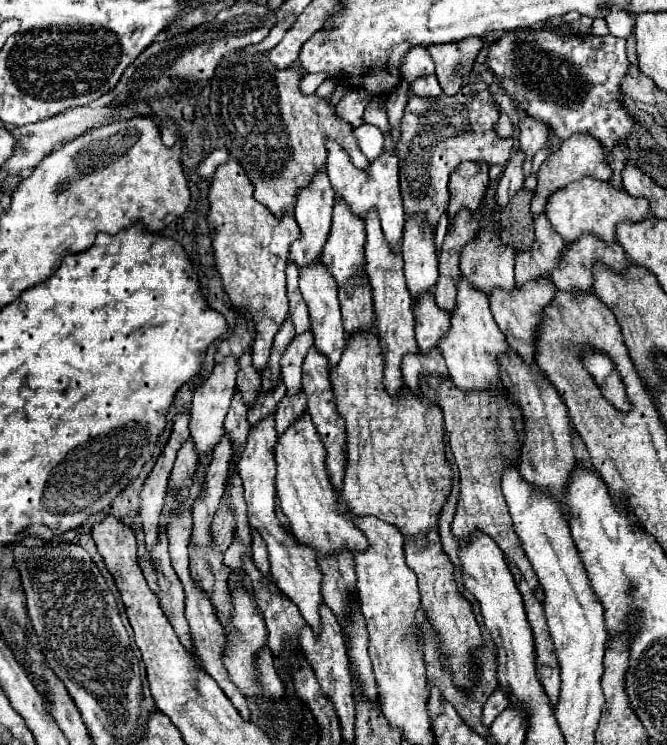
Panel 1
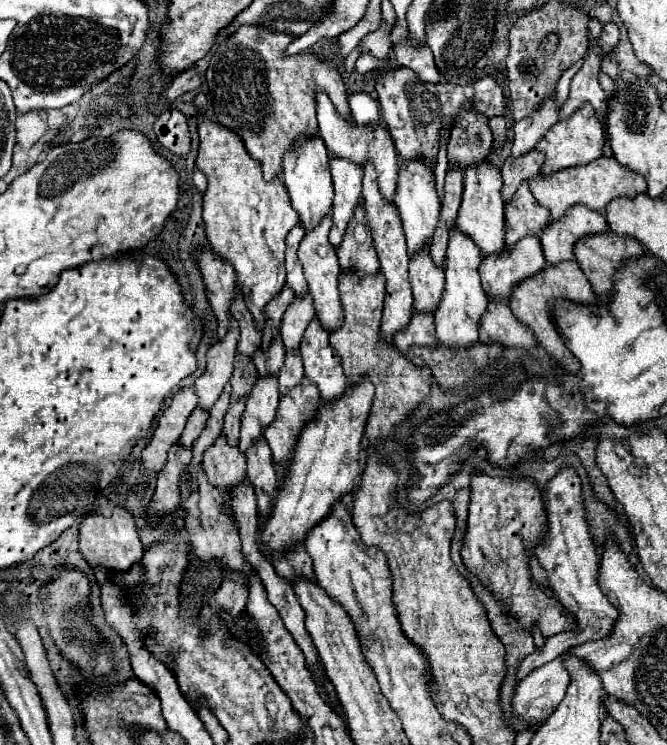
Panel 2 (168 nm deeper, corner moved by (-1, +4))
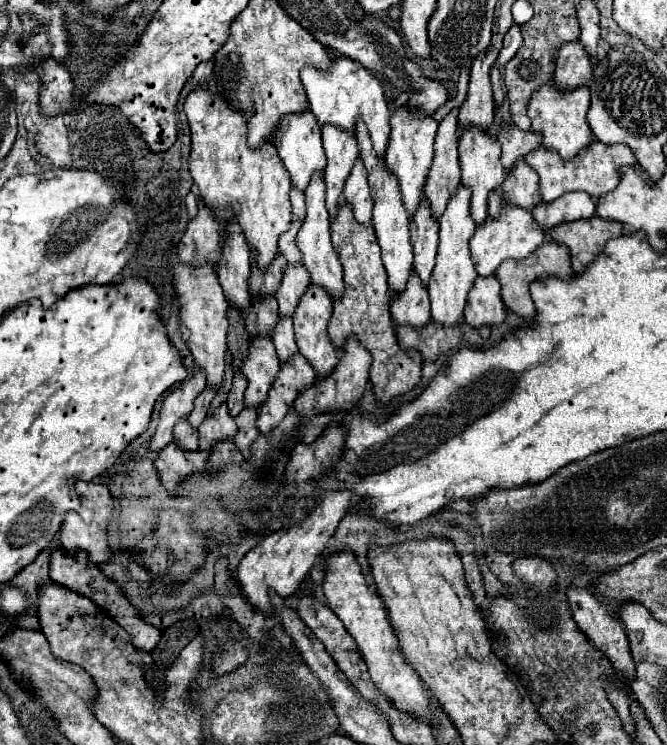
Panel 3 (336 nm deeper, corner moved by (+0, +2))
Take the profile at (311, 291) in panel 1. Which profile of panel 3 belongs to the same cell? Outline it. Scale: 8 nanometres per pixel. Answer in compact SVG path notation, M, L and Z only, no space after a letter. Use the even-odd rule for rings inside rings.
M315 175L305 191L305 201L307 201L307 217L303 221L303 227L297 235L297 247L303 255L303 265L307 267L309 275L311 275L311 283L323 287L331 299L339 299L339 295L345 291L343 285L343 275L341 275L341 263L339 257L333 251L331 245L331 235L329 235L329 215L327 215L327 207L325 207L325 183L323 177Z

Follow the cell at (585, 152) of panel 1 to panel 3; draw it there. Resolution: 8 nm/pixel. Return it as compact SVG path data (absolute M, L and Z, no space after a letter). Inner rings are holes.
M553 83L543 85L539 87L539 91L533 93L531 103L529 103L527 115L531 119L531 131L539 133L543 137L543 147L557 151L563 161L575 159L595 139L587 123L589 107L591 107L589 87L577 87L573 91L559 91L553 87Z

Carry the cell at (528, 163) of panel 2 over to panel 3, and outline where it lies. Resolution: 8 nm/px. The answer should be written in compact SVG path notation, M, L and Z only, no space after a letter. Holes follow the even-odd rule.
M503 125L497 135L497 141L501 143L501 165L505 171L511 171L519 159L525 159L541 145L539 133L521 131L515 125Z

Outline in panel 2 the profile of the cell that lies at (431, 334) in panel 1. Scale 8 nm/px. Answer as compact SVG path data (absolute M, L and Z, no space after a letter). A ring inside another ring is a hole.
M428 247L410 257L410 285L414 291L414 309L434 311L444 291L444 269L432 261Z

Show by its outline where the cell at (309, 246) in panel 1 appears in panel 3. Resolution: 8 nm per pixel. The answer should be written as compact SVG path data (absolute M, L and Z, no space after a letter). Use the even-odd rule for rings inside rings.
M305 111L301 115L283 117L277 131L275 131L275 145L277 145L277 153L283 161L295 189L305 191L315 173L325 173L325 153L323 153L323 145L321 145L321 127L319 127L317 119L311 115L311 111Z

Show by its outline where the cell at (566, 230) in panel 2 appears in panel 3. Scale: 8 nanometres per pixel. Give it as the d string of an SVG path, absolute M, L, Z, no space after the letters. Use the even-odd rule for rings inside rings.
M583 191L569 193L569 195L561 195L559 199L555 199L551 203L537 205L531 213L543 231L551 231L553 227L557 227L561 223L573 223L579 219L593 217L595 199L585 195Z

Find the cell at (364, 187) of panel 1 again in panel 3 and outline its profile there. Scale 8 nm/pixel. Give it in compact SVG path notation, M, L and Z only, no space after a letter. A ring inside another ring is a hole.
M339 57L327 71L317 71L313 67L305 67L301 71L301 81L307 91L311 111L317 117L319 125L333 125L333 127L339 127L341 131L353 133L357 119L361 119L369 129L373 149L375 149L379 161L381 163L385 161L389 133L391 133L391 127L389 127L391 111L387 107L383 85L371 71L367 71L361 63L355 63L353 59Z

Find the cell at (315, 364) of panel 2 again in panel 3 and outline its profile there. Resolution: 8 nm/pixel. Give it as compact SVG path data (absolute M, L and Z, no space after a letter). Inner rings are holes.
M309 285L309 289L305 291L303 299L299 301L295 313L293 313L293 325L295 325L295 339L297 339L297 347L299 353L307 359L307 363L315 369L315 373L319 377L327 377L339 363L339 355L335 345L329 341L327 337L327 325L331 319L331 311L333 311L333 301L331 297L315 285Z

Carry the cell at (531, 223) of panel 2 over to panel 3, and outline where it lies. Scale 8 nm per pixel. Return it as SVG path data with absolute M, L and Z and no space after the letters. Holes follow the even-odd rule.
M525 161L515 163L513 171L507 173L503 185L489 195L489 217L499 217L505 205L521 209L537 207L541 203L537 181L537 173Z

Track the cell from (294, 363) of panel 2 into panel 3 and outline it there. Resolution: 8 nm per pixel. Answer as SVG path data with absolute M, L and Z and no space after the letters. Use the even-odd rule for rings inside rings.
M279 319L275 333L273 333L273 345L277 349L277 357L281 363L287 363L293 355L299 353L295 335L293 335L293 321L291 319Z

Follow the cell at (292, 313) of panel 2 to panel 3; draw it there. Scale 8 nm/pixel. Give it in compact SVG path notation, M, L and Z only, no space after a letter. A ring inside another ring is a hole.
M297 263L295 267L287 265L281 287L275 293L281 317L293 317L295 307L297 307L303 291L307 291L307 287L309 287L309 273L303 267L303 263Z

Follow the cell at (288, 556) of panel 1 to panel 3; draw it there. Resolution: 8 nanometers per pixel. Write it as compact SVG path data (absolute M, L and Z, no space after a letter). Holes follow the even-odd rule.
M259 337L255 343L251 343L249 357L243 365L243 375L247 377L249 385L245 391L245 405L247 407L259 407L269 395L269 387L273 387L273 381L281 369L281 363L277 359L275 347L271 339Z

